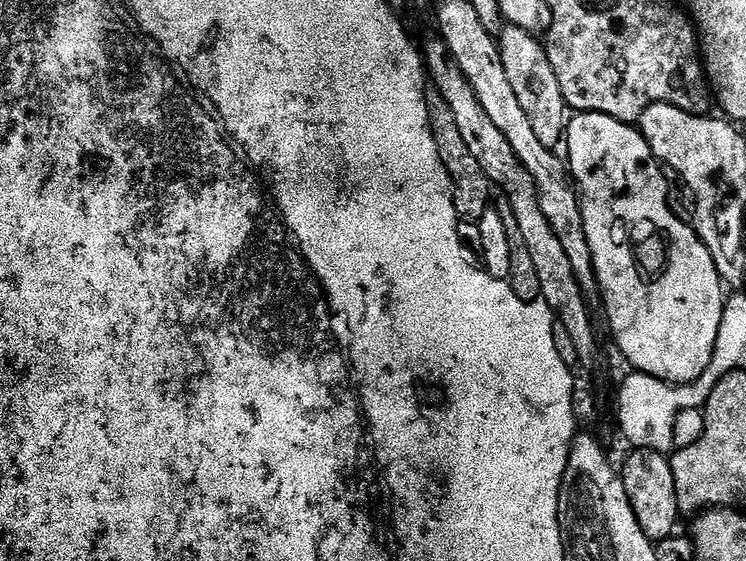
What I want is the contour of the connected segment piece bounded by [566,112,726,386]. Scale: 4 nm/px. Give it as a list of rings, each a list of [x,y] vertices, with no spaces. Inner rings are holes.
[[[578,112],[567,121],[566,148],[567,144],[568,156],[566,155],[566,160],[570,165],[572,178],[578,189],[580,209],[586,226],[586,238],[590,242],[590,254],[594,258],[596,282],[602,296],[604,292],[604,312],[608,315],[608,328],[612,331],[612,340],[616,343],[617,350],[633,364],[631,367],[637,372],[645,372],[646,375],[658,378],[669,386],[692,384],[712,364],[712,358],[716,354],[718,330],[722,326],[722,314],[726,299],[726,288],[720,283],[720,275],[714,266],[714,258],[710,258],[710,250],[706,250],[706,246],[702,246],[702,242],[696,236],[695,228],[687,219],[679,220],[672,213],[672,208],[668,205],[668,180],[664,177],[665,169],[650,150],[650,146],[639,127],[623,124],[618,122],[618,118],[610,118],[606,114]]]

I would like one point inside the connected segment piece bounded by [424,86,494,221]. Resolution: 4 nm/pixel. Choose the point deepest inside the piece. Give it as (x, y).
(472, 191)

